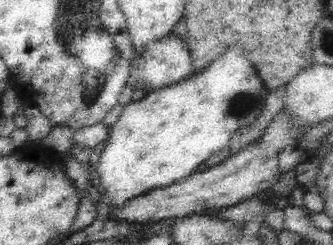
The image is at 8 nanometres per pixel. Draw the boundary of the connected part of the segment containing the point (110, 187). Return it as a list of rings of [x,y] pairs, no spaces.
[[[229,48],[205,70],[176,83],[147,93],[138,101],[131,101],[124,106],[113,124],[107,146],[100,152],[96,168],[98,174],[101,174],[103,190],[111,198],[111,206],[125,204],[136,196],[181,182],[195,173],[199,164],[230,146],[231,138],[237,130],[251,124],[261,114],[270,93],[263,81],[259,80],[253,64],[237,48]]]

